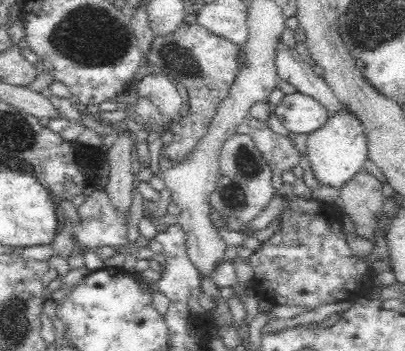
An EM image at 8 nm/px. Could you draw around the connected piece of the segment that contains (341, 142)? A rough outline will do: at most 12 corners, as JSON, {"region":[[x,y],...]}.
{"region":[[340,102],[309,134],[319,184],[341,187],[367,159],[363,121]]}

